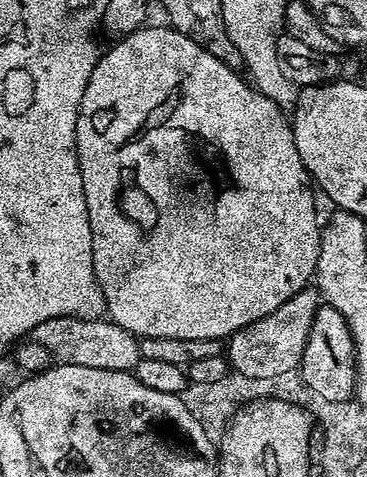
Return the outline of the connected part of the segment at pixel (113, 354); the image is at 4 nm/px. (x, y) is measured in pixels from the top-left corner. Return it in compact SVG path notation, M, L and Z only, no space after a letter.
M101 316L47 321L32 330L31 338L53 357L54 363L62 366L133 372L143 357L137 335L123 329L118 322L106 320Z

